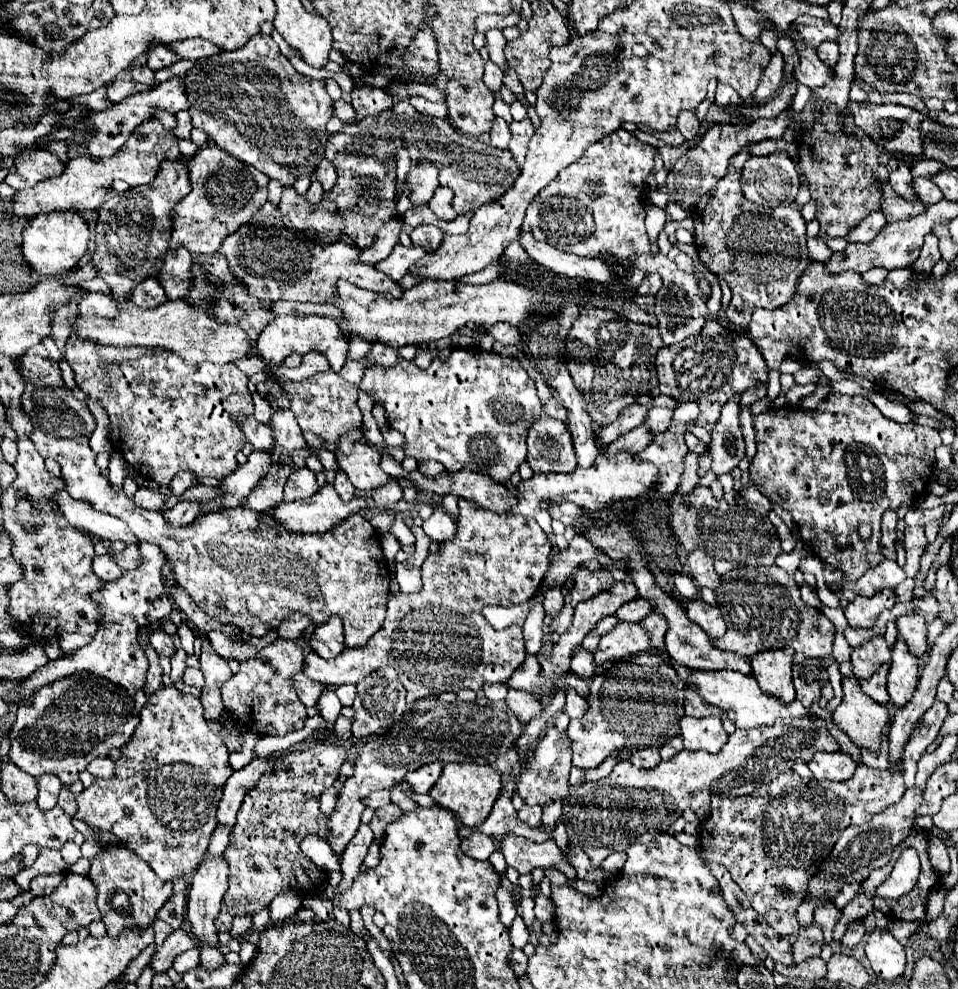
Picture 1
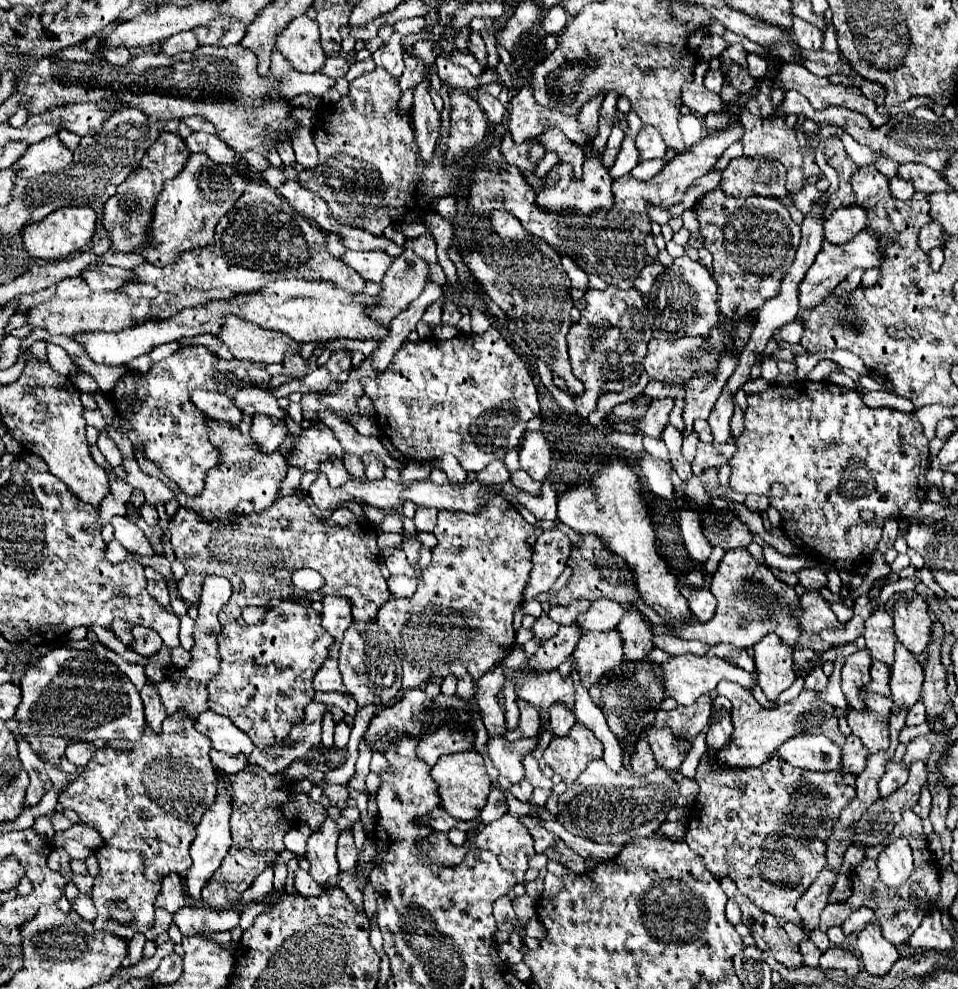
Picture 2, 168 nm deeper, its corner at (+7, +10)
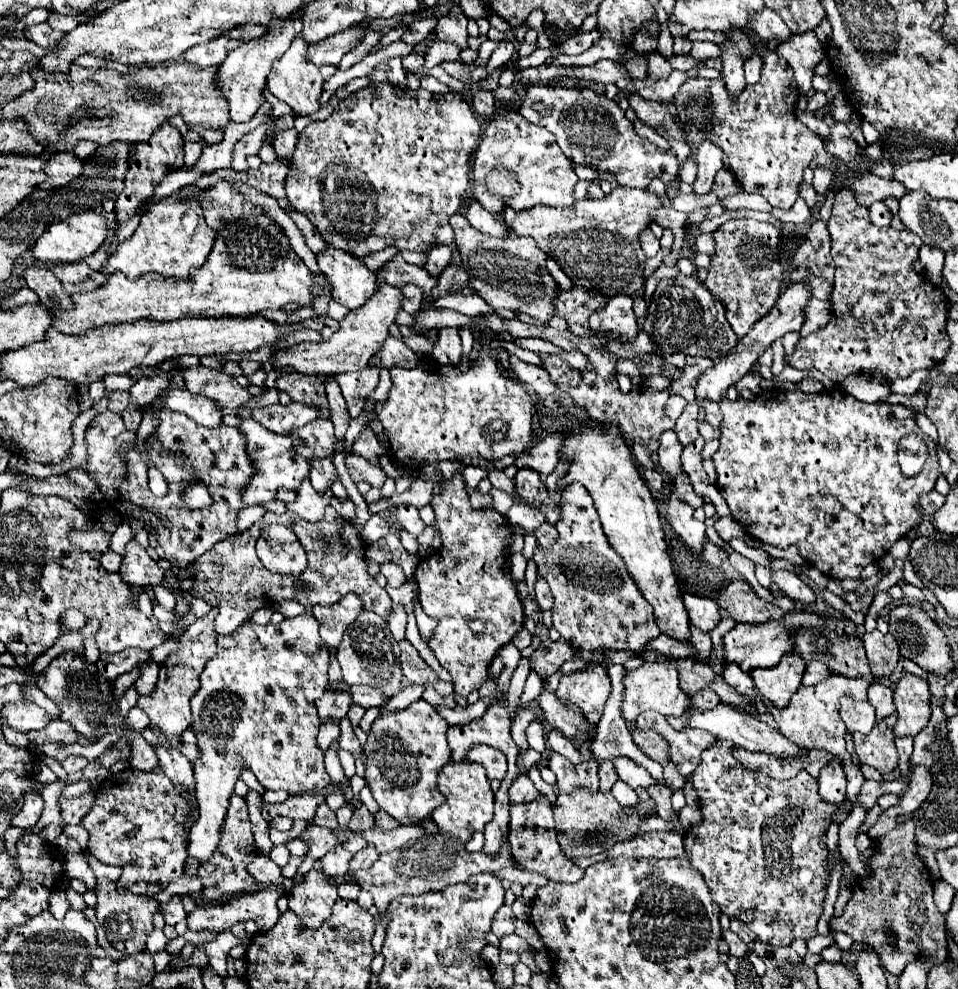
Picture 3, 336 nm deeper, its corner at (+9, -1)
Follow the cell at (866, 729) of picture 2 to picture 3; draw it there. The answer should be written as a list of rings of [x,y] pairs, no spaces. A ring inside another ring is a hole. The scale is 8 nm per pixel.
[[[896,713],[888,715],[886,721],[876,723],[874,731],[870,731],[868,735],[854,733],[854,747],[858,759],[864,765],[874,767],[882,775],[890,773],[898,765],[898,753],[896,753],[894,733],[892,733],[894,723],[896,723]]]

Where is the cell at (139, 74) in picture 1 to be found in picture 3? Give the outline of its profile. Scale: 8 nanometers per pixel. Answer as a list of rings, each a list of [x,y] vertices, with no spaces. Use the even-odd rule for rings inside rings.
[[[40,23],[34,27],[26,27],[24,37],[34,41],[36,45],[40,45],[44,49],[54,49],[58,45],[58,39],[62,39],[62,33],[54,31],[48,23]]]

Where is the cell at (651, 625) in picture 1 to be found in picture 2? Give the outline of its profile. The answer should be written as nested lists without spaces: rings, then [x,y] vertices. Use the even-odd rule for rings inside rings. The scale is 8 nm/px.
[[[626,612],[616,626],[616,632],[624,644],[624,660],[626,662],[640,662],[646,658],[648,650],[654,648],[652,632],[648,632],[644,620],[636,612]]]

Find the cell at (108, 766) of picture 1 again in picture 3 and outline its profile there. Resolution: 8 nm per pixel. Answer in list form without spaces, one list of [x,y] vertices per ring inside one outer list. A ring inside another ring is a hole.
[[[68,757],[68,759],[62,763],[62,767],[66,769],[66,773],[82,771],[86,765],[88,765],[88,759],[84,759],[84,757]]]

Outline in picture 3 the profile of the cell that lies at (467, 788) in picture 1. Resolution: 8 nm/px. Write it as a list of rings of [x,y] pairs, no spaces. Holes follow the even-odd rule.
[[[470,761],[448,763],[438,773],[438,789],[444,793],[446,803],[432,811],[432,819],[442,831],[458,837],[460,841],[468,841],[476,831],[484,831],[486,823],[492,821],[494,793],[490,789],[486,769],[482,765]]]

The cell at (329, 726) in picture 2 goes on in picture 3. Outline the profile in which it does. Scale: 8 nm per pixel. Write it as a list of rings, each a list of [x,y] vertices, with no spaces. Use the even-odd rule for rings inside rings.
[[[332,749],[326,751],[326,755],[324,755],[324,763],[326,763],[326,771],[328,771],[330,779],[332,779],[334,783],[340,783],[340,781],[344,779],[344,771],[342,771],[342,767],[340,767],[340,759],[338,759],[338,755],[336,755]]]

